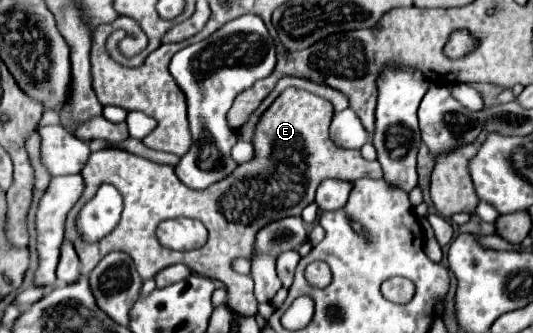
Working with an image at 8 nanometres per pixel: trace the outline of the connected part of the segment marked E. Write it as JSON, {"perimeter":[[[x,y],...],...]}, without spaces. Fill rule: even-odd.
{"perimeter":[[[288,88],[284,90],[274,104],[262,114],[260,124],[254,134],[254,160],[240,164],[234,174],[218,184],[212,184],[206,190],[190,190],[176,176],[172,166],[160,166],[146,158],[134,156],[118,148],[104,148],[90,154],[82,176],[86,180],[86,190],[82,200],[66,218],[66,238],[74,240],[76,252],[82,262],[82,272],[90,274],[98,260],[106,252],[120,250],[132,256],[136,268],[144,280],[154,278],[158,270],[182,262],[192,272],[220,280],[228,290],[228,306],[238,316],[256,316],[256,298],[254,284],[250,276],[242,276],[232,270],[232,260],[242,256],[250,258],[250,248],[258,230],[278,218],[300,214],[308,204],[314,202],[316,188],[326,178],[354,182],[358,178],[382,178],[382,168],[378,162],[368,162],[362,158],[360,150],[348,150],[336,146],[328,136],[328,124],[334,116],[334,108],[328,100],[310,94],[306,90]],[[102,184],[112,184],[124,198],[122,220],[116,226],[116,232],[98,240],[98,244],[86,244],[76,230],[72,230],[72,218],[80,208],[94,196],[94,190]],[[176,216],[198,218],[208,228],[208,242],[200,250],[192,252],[174,252],[160,246],[156,238],[158,222]]]}

